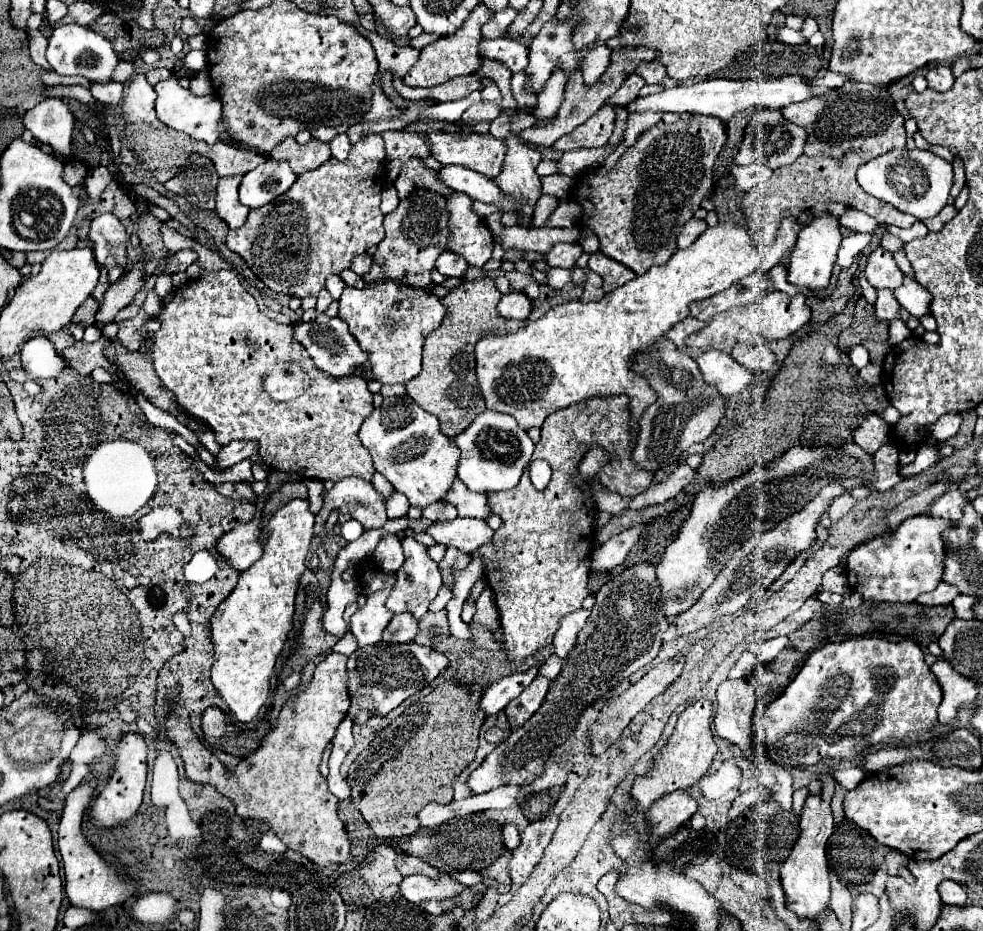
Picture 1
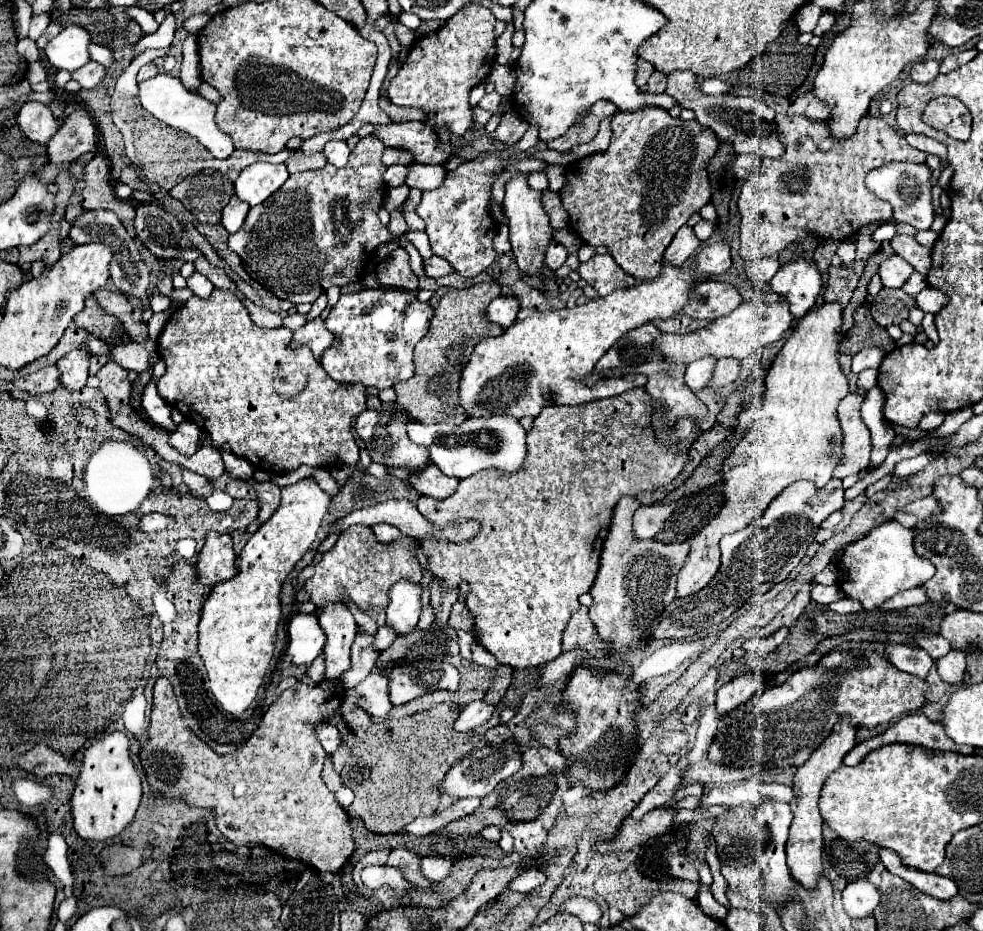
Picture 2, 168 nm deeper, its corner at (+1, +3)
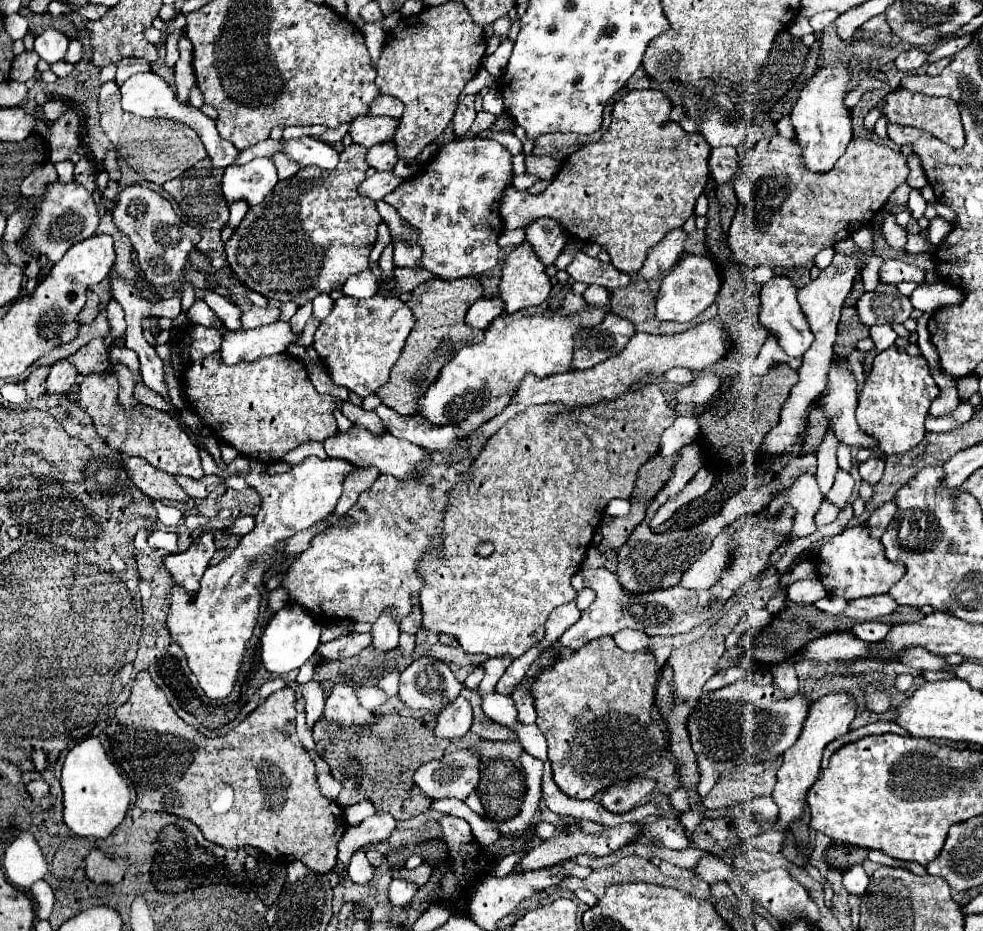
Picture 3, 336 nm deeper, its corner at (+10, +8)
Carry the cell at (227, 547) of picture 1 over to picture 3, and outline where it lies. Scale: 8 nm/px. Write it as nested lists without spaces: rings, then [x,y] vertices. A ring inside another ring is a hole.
[[[206,531],[196,541],[192,541],[192,545],[186,551],[166,555],[164,567],[176,579],[176,583],[184,585],[186,591],[194,593],[194,591],[198,591],[202,573],[206,571],[208,561],[214,555],[214,551],[216,551],[214,535],[210,531]]]

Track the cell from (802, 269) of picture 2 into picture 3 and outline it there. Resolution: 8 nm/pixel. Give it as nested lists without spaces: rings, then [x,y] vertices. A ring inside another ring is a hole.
[[[774,277],[772,281],[764,283],[762,293],[760,293],[760,301],[762,301],[760,325],[772,337],[776,337],[780,349],[790,357],[802,357],[808,351],[808,347],[812,345],[812,341],[814,341],[814,335],[812,335],[812,331],[808,327],[808,321],[802,315],[802,309],[800,309],[798,301],[796,301],[796,293],[798,293],[798,289],[794,287],[794,283],[788,277]]]

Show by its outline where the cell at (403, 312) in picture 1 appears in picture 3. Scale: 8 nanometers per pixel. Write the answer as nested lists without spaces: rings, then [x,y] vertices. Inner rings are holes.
[[[376,293],[370,299],[354,299],[344,295],[334,303],[330,317],[320,323],[314,335],[314,349],[336,385],[366,397],[390,379],[390,369],[398,361],[412,327],[414,317],[410,309],[396,297]]]

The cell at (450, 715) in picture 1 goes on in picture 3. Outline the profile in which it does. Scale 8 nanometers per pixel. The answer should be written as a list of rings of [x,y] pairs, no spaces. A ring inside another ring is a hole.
[[[428,713],[424,717],[402,717],[402,715],[378,715],[374,729],[358,729],[358,733],[346,733],[338,741],[326,735],[326,723],[318,721],[314,727],[314,741],[318,755],[330,765],[332,777],[342,783],[338,805],[354,805],[356,801],[370,799],[378,813],[390,813],[396,821],[410,819],[412,815],[424,813],[430,807],[430,799],[420,793],[414,785],[414,771],[432,761],[440,759],[450,745],[434,737],[436,715]]]

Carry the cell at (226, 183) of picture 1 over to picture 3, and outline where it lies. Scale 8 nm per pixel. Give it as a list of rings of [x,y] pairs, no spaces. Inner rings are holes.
[[[236,201],[230,205],[230,227],[238,227],[242,223],[245,215],[249,210],[249,206],[244,201]]]

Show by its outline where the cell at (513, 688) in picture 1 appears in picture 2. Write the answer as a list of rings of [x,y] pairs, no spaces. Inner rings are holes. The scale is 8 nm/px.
[[[475,700],[467,706],[463,706],[459,718],[455,720],[455,728],[459,732],[467,732],[467,730],[475,730],[479,728],[481,724],[485,724],[495,712],[495,706],[493,704],[487,704],[485,700]]]

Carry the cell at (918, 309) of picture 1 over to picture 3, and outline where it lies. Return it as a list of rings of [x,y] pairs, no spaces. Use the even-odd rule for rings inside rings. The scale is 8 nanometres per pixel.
[[[938,281],[934,285],[918,285],[910,295],[910,303],[914,309],[920,309],[924,313],[936,313],[942,307],[960,305],[964,301],[962,297],[962,289],[952,287],[946,281]]]

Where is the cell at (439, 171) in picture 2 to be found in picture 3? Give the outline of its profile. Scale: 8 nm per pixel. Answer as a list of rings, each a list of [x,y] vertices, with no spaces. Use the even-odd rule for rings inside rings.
[[[374,173],[372,177],[368,177],[360,183],[358,193],[372,201],[380,201],[384,195],[392,193],[400,183],[402,183],[402,179],[396,177],[394,173]]]

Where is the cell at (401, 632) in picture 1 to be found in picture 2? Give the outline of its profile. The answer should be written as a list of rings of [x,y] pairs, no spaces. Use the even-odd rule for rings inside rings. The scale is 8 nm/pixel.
[[[387,624],[379,626],[379,630],[375,634],[375,650],[379,650],[379,652],[387,650],[395,638],[397,638],[397,632],[391,626],[387,626]]]

